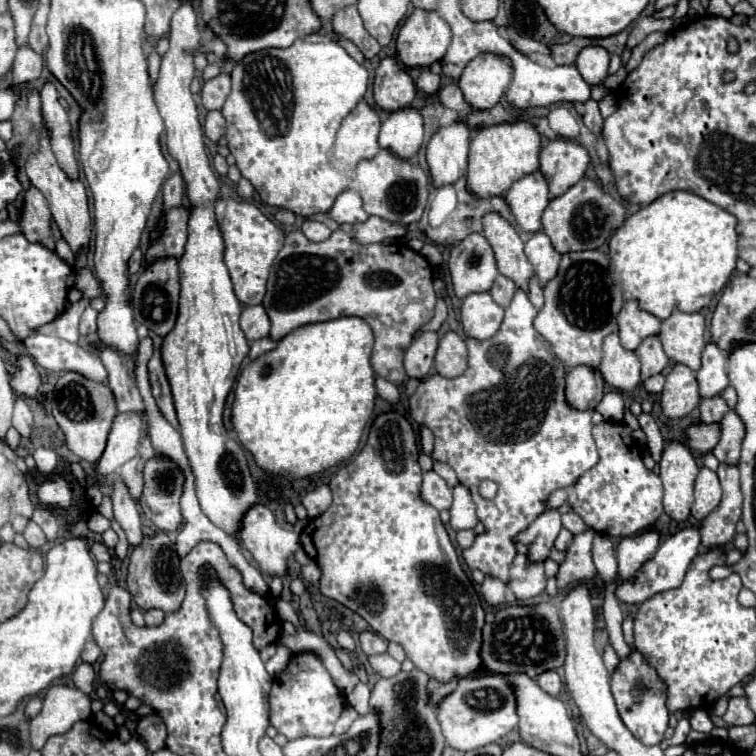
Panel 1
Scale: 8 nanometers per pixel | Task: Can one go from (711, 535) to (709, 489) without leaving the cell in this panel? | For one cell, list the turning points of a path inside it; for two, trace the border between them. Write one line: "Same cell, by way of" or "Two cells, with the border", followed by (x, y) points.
Two cells, with the border (698, 522), (704, 520), (721, 502), (723, 490), (717, 472)

